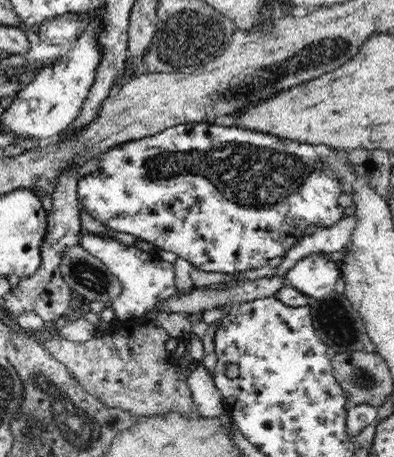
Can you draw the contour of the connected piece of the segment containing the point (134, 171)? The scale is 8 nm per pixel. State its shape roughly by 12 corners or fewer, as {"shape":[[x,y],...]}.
{"shape":[[174,126],[85,160],[81,210],[196,268],[342,218],[312,144]]}

